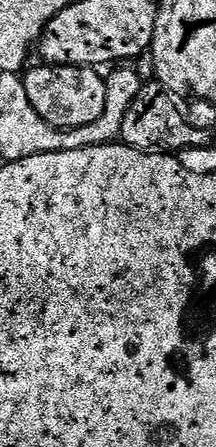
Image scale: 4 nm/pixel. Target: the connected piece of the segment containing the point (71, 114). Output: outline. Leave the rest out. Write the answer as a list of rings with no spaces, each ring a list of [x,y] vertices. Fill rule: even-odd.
[[[29,66],[22,75],[26,97],[30,97],[30,105],[34,105],[38,117],[46,120],[51,127],[61,129],[90,125],[102,117],[102,109],[106,109],[106,79],[99,70],[91,67],[39,66]]]

